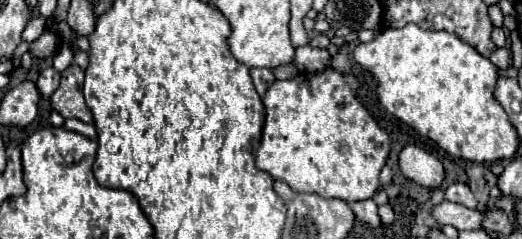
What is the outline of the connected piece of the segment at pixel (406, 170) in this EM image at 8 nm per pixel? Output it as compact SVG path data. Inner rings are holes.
M406 145L398 155L398 165L402 175L408 177L410 181L424 187L434 187L434 193L430 199L432 205L438 205L440 201L444 201L444 193L438 189L444 179L444 167L436 157L432 157L418 145Z

